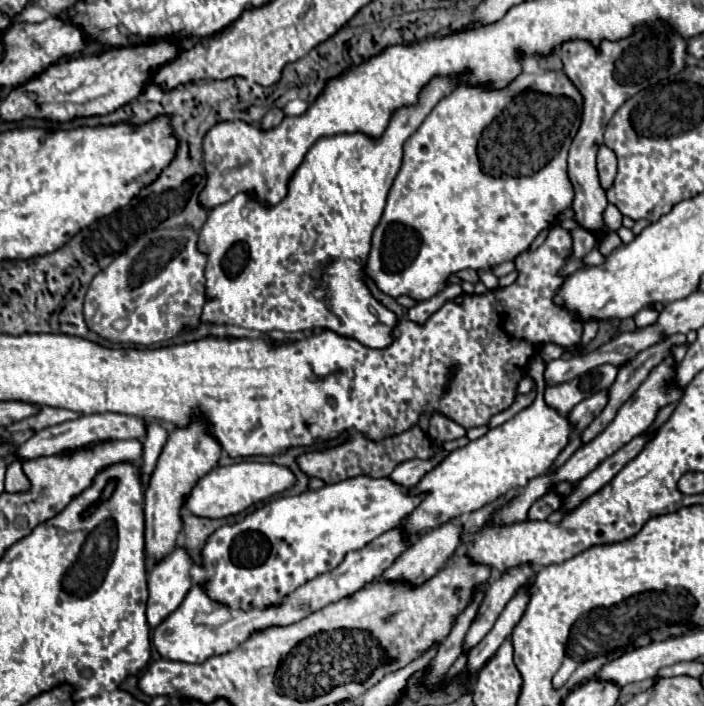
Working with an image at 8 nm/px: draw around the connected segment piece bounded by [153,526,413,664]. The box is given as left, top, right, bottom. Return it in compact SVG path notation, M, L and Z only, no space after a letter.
M397 526L397 528L377 536L365 548L361 548L357 552L349 552L345 556L345 560L337 568L333 568L333 570L329 570L329 572L325 572L325 574L305 582L293 594L283 596L279 604L257 606L257 608L247 610L247 612L245 610L231 612L233 618L229 622L221 624L219 628L213 628L213 626L201 622L201 620L205 620L207 614L211 614L219 606L219 602L209 598L209 594L207 594L203 584L193 584L191 590L187 592L185 600L181 602L181 606L175 612L171 612L153 630L153 644L155 644L157 652L163 658L179 660L179 662L189 662L189 664L201 664L201 662L205 662L211 656L221 656L225 652L231 652L233 648L237 648L237 644L243 644L255 632L261 632L261 630L273 628L273 626L289 626L289 624L293 624L297 620L303 620L309 614L325 608L327 604L333 604L337 600L353 596L365 584L371 584L373 580L377 580L381 576L381 572L385 572L411 544L413 544L413 540L407 540L405 528Z

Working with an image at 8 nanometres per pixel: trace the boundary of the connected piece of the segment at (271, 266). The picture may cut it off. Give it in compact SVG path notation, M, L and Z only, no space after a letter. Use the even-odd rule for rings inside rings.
M455 78L431 80L423 88L419 104L397 110L379 140L367 138L359 132L317 140L289 180L287 196L277 206L265 208L257 200L251 200L251 196L237 194L233 200L213 208L199 232L197 242L199 250L207 256L207 302L203 306L201 322L213 326L243 326L259 332L303 332L329 328L341 336L355 338L369 348L387 348L391 344L391 330L397 316L371 296L363 266L359 266L357 260L365 262L369 256L373 230L381 220L385 198L401 166L403 142L421 126L431 108L455 88ZM317 288L321 288L321 296L315 294Z

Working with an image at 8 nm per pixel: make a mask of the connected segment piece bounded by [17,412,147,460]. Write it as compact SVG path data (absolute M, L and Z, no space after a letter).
M113 412L89 414L89 416L81 416L77 420L71 420L71 422L63 422L63 424L39 430L31 440L27 440L25 444L19 446L17 456L19 456L19 460L27 460L27 458L33 458L33 456L51 456L53 452L79 448L79 446L85 446L85 444L91 444L91 442L101 442L101 440L107 440L107 438L119 438L119 440L141 438L141 436L145 436L145 430L147 430L147 422L139 416L113 414Z

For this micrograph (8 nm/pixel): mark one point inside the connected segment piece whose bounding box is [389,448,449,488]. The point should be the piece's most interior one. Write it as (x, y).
(408, 475)

